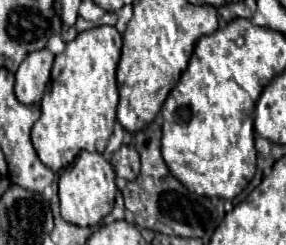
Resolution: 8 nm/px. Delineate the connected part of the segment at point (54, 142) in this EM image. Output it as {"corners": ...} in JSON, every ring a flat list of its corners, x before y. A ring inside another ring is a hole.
{"corners":[[96,26,80,32,66,50,56,56,50,88,42,98,42,114,32,128,32,142,44,166,58,172,66,168,80,150,104,152,116,122,118,88,116,64,122,36,112,26]]}

